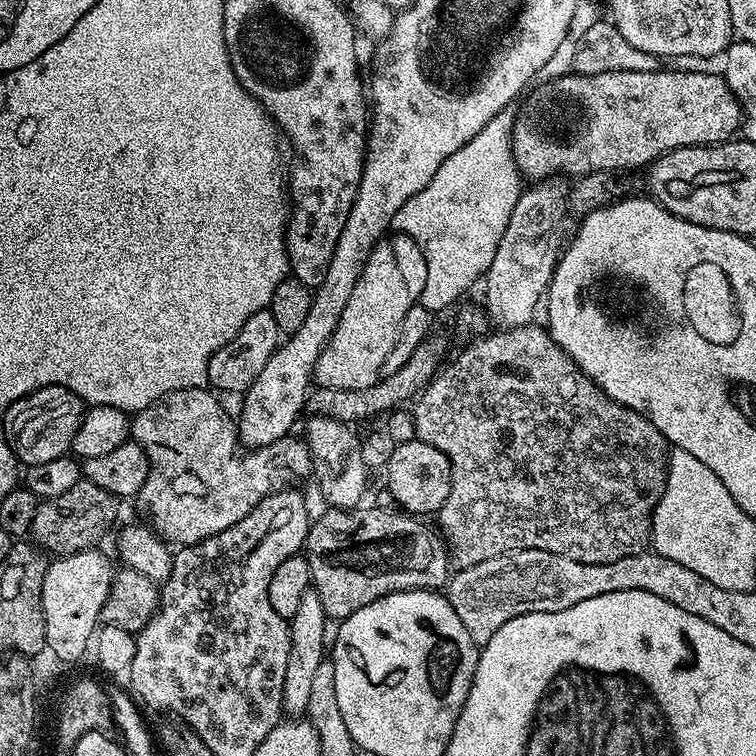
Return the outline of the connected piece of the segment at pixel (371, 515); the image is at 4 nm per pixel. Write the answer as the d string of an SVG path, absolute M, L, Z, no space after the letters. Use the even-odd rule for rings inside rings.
M361 506L355 510L329 507L320 517L311 521L306 541L306 559L312 575L311 587L322 598L326 614L333 620L345 620L354 610L370 606L383 596L415 588L440 590L450 579L449 549L445 541L424 525L417 517L403 511L383 512L380 508Z

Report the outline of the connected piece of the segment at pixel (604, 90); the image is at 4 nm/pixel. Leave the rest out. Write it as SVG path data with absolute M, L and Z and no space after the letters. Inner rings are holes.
M664 71L607 72L597 76L569 74L537 83L531 89L533 92L529 91L519 105L519 109L524 111L524 120L518 120L520 128L514 125L512 130L512 136L520 136L520 140L512 140L512 152L514 159L520 156L516 164L521 173L528 178L579 178L589 172L616 174L619 168L643 169L676 148L691 148L693 144L723 144L741 131L740 103L728 89L723 75ZM556 108L560 108L564 116L552 116Z

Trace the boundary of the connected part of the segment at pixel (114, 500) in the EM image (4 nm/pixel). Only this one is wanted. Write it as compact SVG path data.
M80 479L78 483L66 494L58 494L58 498L41 500L38 506L38 514L34 514L34 522L30 533L31 543L45 553L59 558L86 552L97 547L96 544L108 531L113 531L112 523L116 520L120 508L118 498L102 486L94 486L94 482Z

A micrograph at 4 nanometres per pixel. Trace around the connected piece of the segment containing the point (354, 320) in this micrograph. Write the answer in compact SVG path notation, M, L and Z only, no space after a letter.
M396 234L391 238L385 238L376 245L376 248L370 254L370 258L365 262L362 274L358 278L358 286L354 286L354 294L350 294L350 302L346 302L346 310L342 310L342 318L338 318L338 326L334 334L328 339L328 345L322 350L322 354L316 363L314 380L321 388L337 388L338 390L366 390L366 386L374 386L374 382L381 377L382 362L386 362L386 357L390 350L394 350L394 342L398 342L398 334L402 330L402 318L406 318L406 313L414 307L422 294L422 288L426 283L427 268L426 258L423 257L423 250L406 235Z

